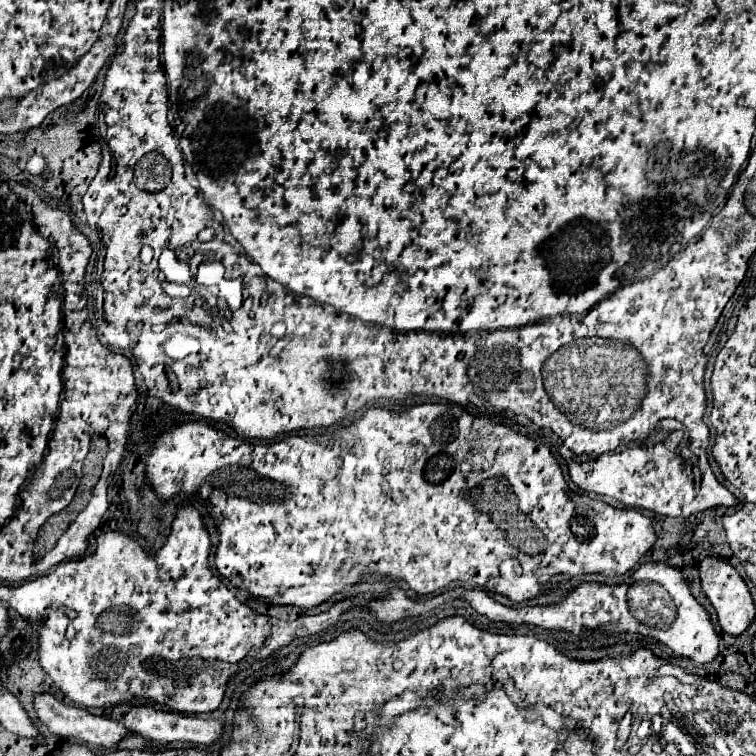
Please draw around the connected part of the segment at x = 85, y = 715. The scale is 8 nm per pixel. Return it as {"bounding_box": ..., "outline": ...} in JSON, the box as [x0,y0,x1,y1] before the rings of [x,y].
{"bounding_box":[34,692,128,748],"outline":[[[50,692],[34,696],[34,710],[36,710],[36,716],[38,716],[40,724],[46,726],[52,734],[56,734],[56,736],[60,736],[64,740],[82,740],[86,744],[94,744],[94,746],[100,746],[100,748],[112,748],[128,734],[128,730],[120,722],[114,722],[114,720],[110,720],[106,716],[90,714],[84,708],[66,706],[60,700],[56,700]]]}

